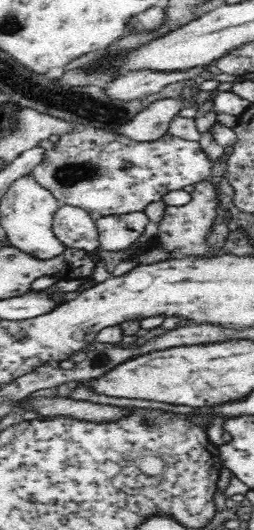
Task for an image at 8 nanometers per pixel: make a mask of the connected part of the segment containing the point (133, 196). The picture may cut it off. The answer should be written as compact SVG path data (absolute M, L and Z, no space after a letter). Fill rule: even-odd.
M74 124L71 130L59 135L54 149L46 150L29 174L31 180L49 191L60 205L81 207L93 217L108 217L146 211L148 205L162 201L170 191L205 181L214 163L199 141L186 141L168 133L160 141L146 143L122 132Z

